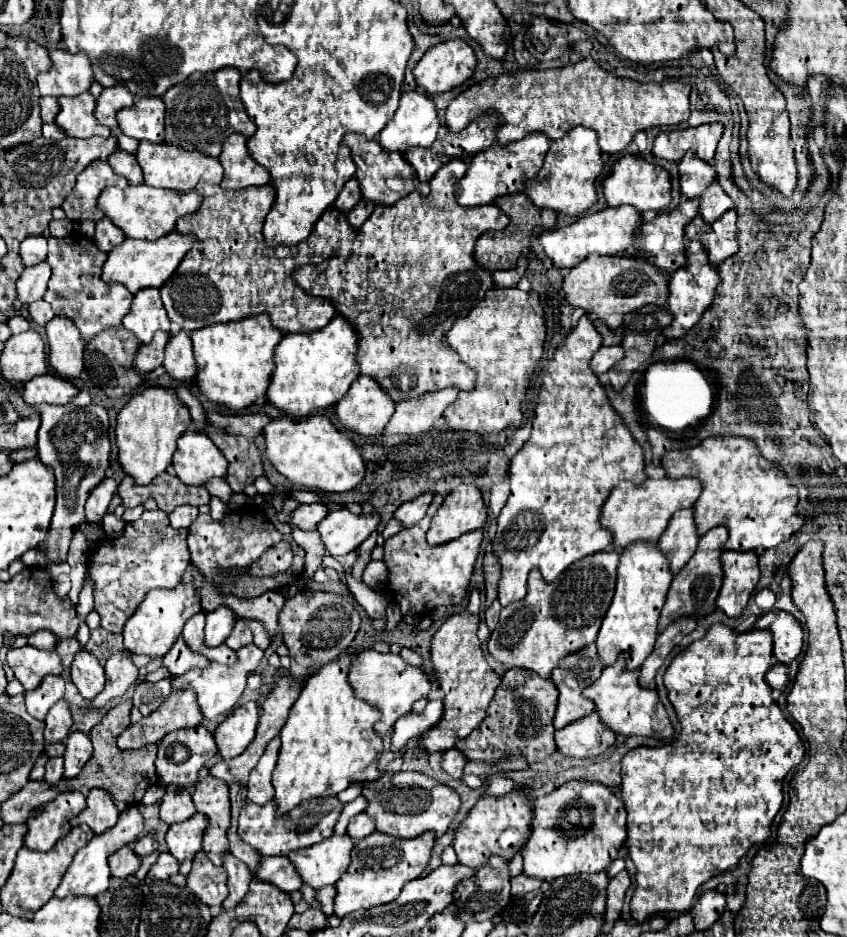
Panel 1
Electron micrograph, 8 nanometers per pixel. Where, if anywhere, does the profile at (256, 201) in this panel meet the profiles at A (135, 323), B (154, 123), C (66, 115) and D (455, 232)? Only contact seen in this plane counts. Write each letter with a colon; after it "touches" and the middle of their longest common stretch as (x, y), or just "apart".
A: touches (164, 308)
B: apart
C: apart
D: touches (313, 295)

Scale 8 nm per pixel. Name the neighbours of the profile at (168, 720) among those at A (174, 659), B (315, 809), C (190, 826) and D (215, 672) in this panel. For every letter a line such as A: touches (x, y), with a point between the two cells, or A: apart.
A: apart
B: apart
C: apart
D: touches (195, 699)

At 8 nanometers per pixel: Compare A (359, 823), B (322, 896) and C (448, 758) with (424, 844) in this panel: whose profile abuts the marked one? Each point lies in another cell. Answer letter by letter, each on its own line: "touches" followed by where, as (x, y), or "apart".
A: touches (365, 836)
B: touches (332, 899)
C: apart

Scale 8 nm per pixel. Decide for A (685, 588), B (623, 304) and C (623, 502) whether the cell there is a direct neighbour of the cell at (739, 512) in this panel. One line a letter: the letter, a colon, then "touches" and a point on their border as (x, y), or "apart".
A: touches (715, 528)
B: apart
C: touches (689, 477)

